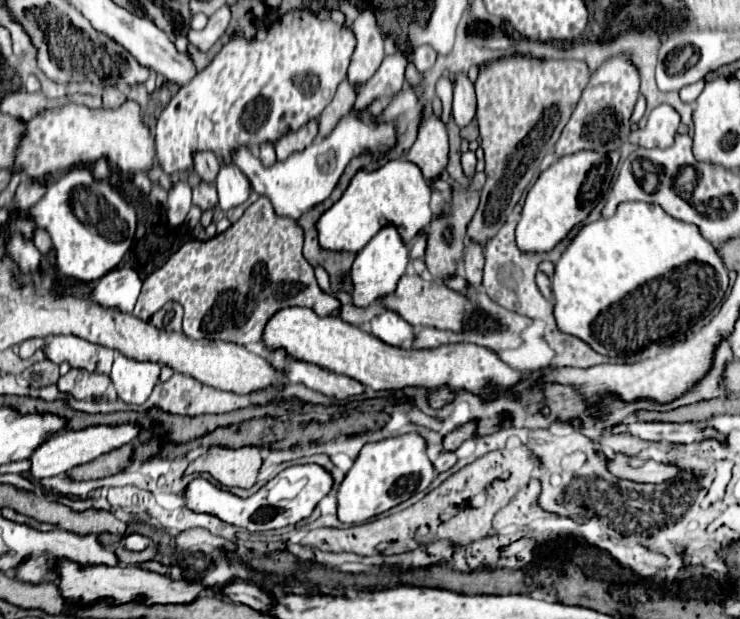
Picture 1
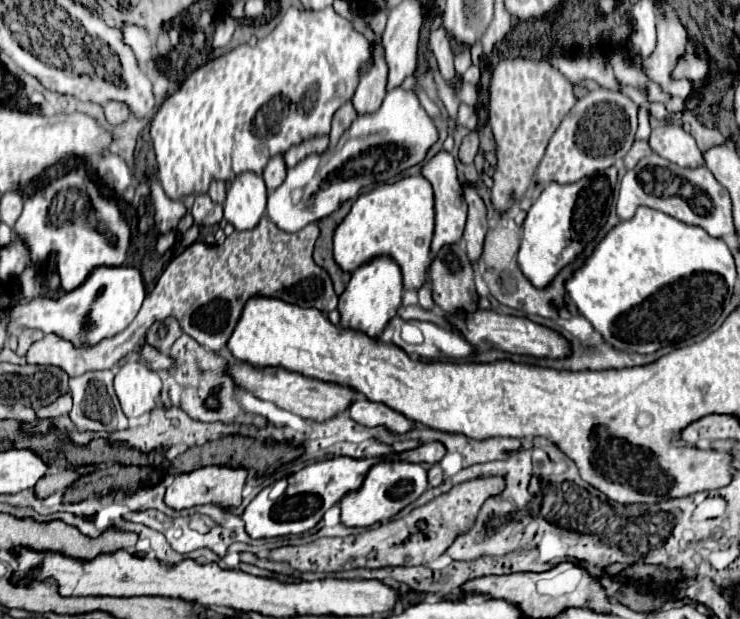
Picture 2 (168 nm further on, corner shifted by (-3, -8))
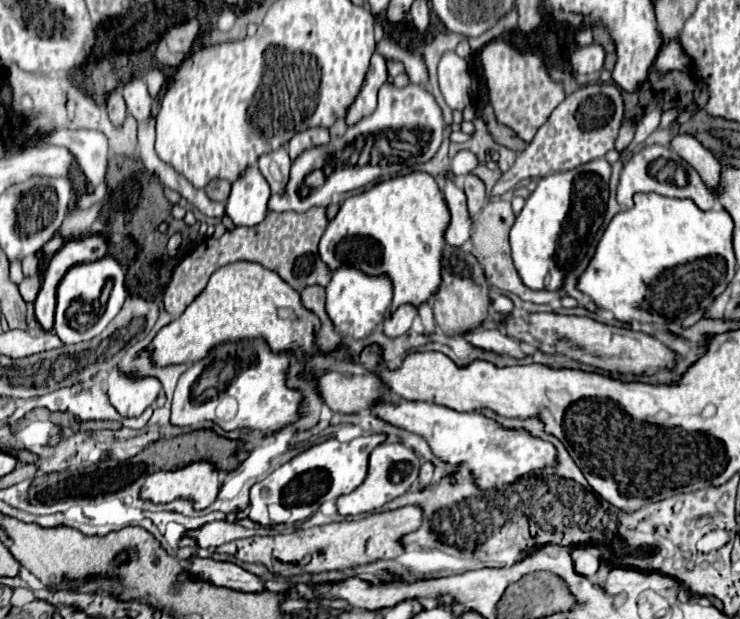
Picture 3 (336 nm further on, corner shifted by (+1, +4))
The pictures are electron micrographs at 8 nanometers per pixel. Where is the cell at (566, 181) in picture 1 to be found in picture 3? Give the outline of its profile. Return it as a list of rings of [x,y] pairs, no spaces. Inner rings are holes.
[[[606,158],[592,160],[568,172],[556,172],[540,178],[536,190],[528,196],[510,232],[512,260],[528,288],[560,288],[564,272],[582,260],[604,222],[608,204],[608,180],[610,162]]]

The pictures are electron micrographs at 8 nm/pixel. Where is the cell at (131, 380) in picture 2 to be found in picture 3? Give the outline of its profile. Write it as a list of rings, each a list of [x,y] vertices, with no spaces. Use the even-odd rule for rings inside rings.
[[[114,366],[108,374],[110,404],[122,416],[140,416],[158,397],[162,384],[154,376],[132,376]]]

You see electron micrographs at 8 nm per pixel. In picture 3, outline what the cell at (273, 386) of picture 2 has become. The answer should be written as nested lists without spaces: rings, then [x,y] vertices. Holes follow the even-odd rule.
[[[328,370],[318,378],[318,392],[332,412],[358,412],[370,408],[384,392],[384,384],[372,374],[344,374]]]

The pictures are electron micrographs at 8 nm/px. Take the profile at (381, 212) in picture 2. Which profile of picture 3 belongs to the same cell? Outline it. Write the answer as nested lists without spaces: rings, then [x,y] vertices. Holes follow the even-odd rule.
[[[410,172],[382,180],[346,198],[320,240],[320,258],[332,270],[352,266],[370,276],[388,274],[394,286],[392,312],[400,304],[420,306],[440,286],[440,256],[446,226],[448,206],[436,180],[426,172]]]

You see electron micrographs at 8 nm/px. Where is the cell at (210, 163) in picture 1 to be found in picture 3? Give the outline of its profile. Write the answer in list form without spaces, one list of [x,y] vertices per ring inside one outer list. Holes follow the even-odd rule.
[[[212,180],[206,186],[206,194],[212,200],[218,200],[218,202],[224,202],[228,198],[228,192],[230,192],[230,182],[228,180]]]

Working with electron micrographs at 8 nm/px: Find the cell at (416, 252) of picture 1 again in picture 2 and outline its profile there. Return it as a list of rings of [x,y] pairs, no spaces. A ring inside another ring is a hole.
[[[448,152],[436,154],[436,158],[432,158],[432,160],[422,168],[422,176],[424,176],[424,178],[432,184],[432,188],[434,188],[435,228],[431,242],[431,256],[435,257],[442,246],[446,246],[446,244],[456,244],[456,242],[462,240],[462,232],[464,232],[464,224],[466,224],[466,204],[464,204],[462,184],[460,184],[458,174],[456,174],[454,158],[452,158]]]

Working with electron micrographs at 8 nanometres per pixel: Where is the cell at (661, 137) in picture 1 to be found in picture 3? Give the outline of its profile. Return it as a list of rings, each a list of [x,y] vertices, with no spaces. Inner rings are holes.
[[[676,134],[670,142],[670,148],[682,156],[688,164],[692,164],[692,168],[696,168],[696,172],[702,176],[702,180],[710,186],[710,188],[718,188],[718,180],[720,180],[720,162],[714,158],[714,154],[710,150],[706,150],[696,138],[688,136],[688,134]]]

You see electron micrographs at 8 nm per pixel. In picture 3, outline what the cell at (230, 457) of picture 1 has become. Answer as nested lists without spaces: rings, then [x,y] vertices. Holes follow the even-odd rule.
[[[192,462],[180,470],[162,470],[148,476],[140,496],[152,502],[172,502],[176,498],[188,498],[196,510],[208,508],[220,494],[222,480],[218,468],[208,462]]]

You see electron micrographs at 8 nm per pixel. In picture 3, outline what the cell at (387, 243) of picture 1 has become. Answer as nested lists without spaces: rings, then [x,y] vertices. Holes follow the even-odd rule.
[[[344,266],[334,270],[332,280],[326,286],[326,312],[334,322],[334,330],[354,340],[366,338],[376,328],[376,324],[380,324],[386,318],[390,304],[392,304],[392,280],[388,274],[368,276],[358,268]]]

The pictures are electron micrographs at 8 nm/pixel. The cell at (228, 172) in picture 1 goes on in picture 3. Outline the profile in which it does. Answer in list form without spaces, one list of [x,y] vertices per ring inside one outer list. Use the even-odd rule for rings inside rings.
[[[248,166],[236,182],[232,182],[230,196],[226,200],[226,216],[236,226],[256,226],[266,216],[270,188],[256,166]]]

